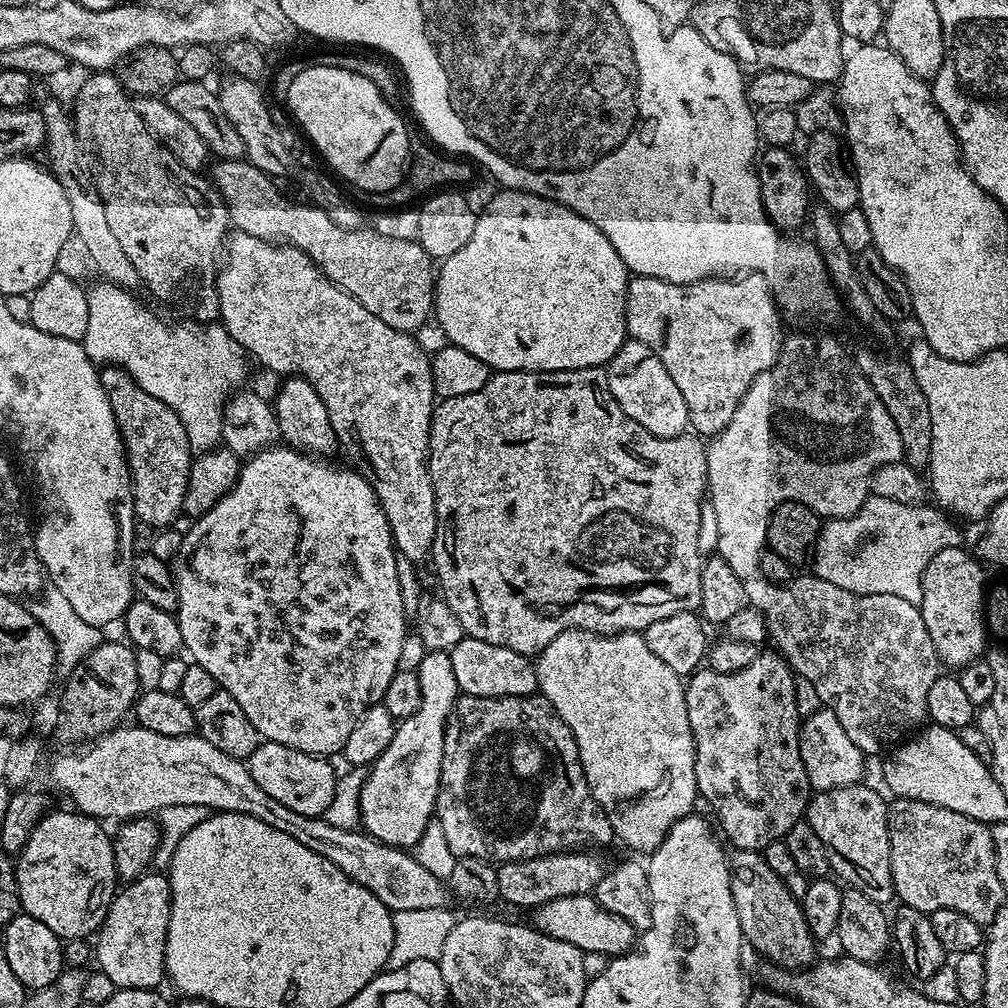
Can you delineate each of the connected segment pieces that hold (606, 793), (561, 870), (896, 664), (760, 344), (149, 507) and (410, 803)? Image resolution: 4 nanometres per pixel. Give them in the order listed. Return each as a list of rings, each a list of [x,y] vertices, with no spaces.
[[[576,628],[558,634],[535,657],[539,695],[554,706],[576,739],[584,777],[592,796],[608,813],[615,839],[643,854],[652,853],[676,820],[689,815],[698,797],[696,751],[686,714],[685,681],[661,662],[639,632],[593,634]]]
[[[573,850],[552,852],[549,856],[539,856],[529,860],[510,860],[501,863],[496,868],[499,899],[513,904],[516,908],[534,910],[554,898],[591,893],[606,871],[605,865],[600,865],[600,860],[596,856],[599,855],[588,850]]]
[[[759,574],[745,577],[744,585],[746,586],[749,607],[763,614],[764,620],[767,622],[771,641],[775,642],[773,645],[777,648],[777,651],[780,652],[799,677],[812,683],[818,693],[821,705],[831,709],[835,717],[838,718],[838,722],[841,723],[842,730],[849,735],[850,742],[853,742],[854,746],[858,746],[860,752],[863,752],[866,756],[871,756],[871,754],[876,754],[884,749],[891,741],[895,741],[894,743],[901,741],[910,732],[908,731],[910,728],[918,723],[918,725],[921,725],[927,717],[927,695],[929,694],[930,686],[934,684],[940,675],[937,651],[934,650],[934,644],[930,639],[929,630],[926,629],[926,624],[922,620],[919,607],[914,603],[908,602],[906,598],[895,597],[894,594],[856,595],[852,591],[844,590],[842,587],[836,586],[834,583],[828,582],[815,574],[799,576],[793,577],[787,584],[782,585],[771,583]]]
[[[745,272],[735,278],[709,276],[707,280],[675,284],[649,276],[633,275],[626,290],[624,321],[628,336],[642,342],[666,366],[666,374],[674,378],[686,402],[691,431],[701,438],[717,436],[738,410],[746,390],[750,390],[758,374],[768,372],[778,362],[784,349],[786,332],[780,329],[782,313],[776,306],[772,288],[756,272]]]
[[[104,366],[99,369],[99,374],[124,440],[129,474],[132,475],[135,519],[149,524],[153,530],[175,525],[184,511],[186,482],[194,459],[194,450],[186,438],[182,421],[170,406],[166,406],[166,402],[154,398],[154,394],[146,394],[126,369]]]
[[[425,651],[422,662],[416,667],[416,677],[422,686],[422,702],[410,718],[399,721],[396,733],[386,746],[386,750],[369,767],[360,792],[360,817],[363,829],[376,840],[396,847],[412,848],[417,845],[433,815],[436,795],[440,789],[440,763],[444,753],[444,726],[448,715],[456,705],[456,697],[461,695],[458,682],[454,678],[454,666],[450,666],[447,651]]]

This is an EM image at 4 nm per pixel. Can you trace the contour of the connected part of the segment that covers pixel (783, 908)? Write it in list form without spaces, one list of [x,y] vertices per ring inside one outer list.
[[[736,850],[730,856],[730,894],[734,898],[734,910],[738,910],[745,941],[752,944],[773,965],[799,970],[809,967],[817,959],[817,941],[806,926],[801,901],[786,890],[782,878],[766,866],[759,851]]]

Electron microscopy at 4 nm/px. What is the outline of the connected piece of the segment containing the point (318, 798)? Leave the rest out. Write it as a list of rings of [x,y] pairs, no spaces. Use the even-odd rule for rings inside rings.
[[[264,740],[246,761],[250,774],[270,798],[298,810],[298,814],[323,817],[334,801],[338,772],[332,769],[333,761],[323,756],[311,756],[302,750],[282,746],[273,740]]]

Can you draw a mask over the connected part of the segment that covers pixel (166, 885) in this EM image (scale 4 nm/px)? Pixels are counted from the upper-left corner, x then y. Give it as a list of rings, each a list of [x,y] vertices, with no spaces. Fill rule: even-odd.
[[[149,870],[143,876],[127,881],[112,897],[112,904],[100,926],[100,931],[94,940],[94,960],[99,971],[114,982],[116,989],[146,988],[159,989],[160,983],[165,983],[164,959],[166,958],[166,934],[170,930],[170,906],[172,905],[172,891],[167,875],[160,870]]]

